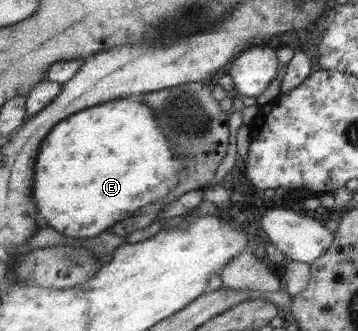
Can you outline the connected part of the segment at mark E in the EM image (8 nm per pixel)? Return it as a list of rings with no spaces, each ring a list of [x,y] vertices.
[[[131,95],[131,98],[115,99],[80,110],[59,121],[39,142],[31,201],[38,216],[45,218],[47,226],[64,237],[84,239],[97,236],[115,222],[134,217],[147,204],[162,201],[171,188],[175,188],[183,162],[177,160],[171,151],[173,147],[165,140],[161,128],[157,128],[153,112],[141,102],[139,96]]]

